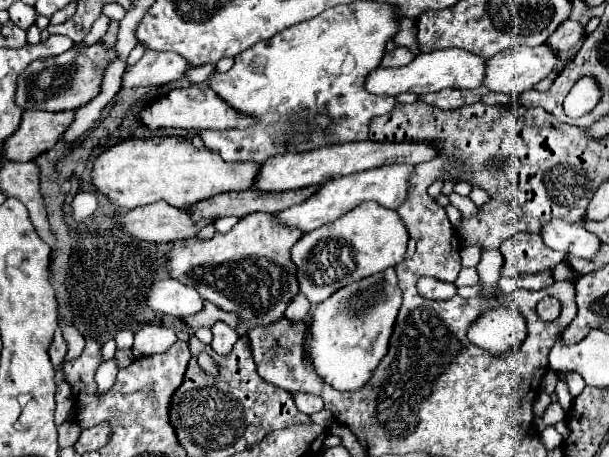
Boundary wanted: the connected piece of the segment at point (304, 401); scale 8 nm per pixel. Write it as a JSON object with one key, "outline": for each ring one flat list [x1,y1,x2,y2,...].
{"outline":[[295,393,295,405,301,413,305,415,313,415,319,413,323,409,323,401,317,395,309,395,309,393]]}

